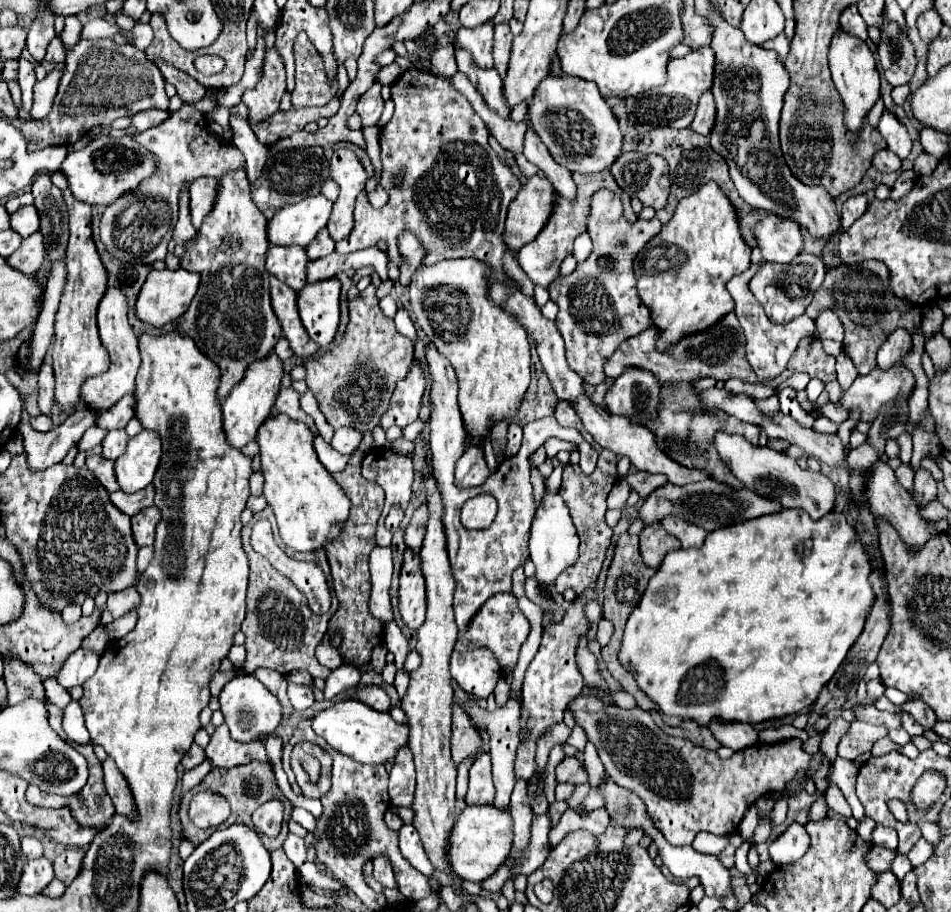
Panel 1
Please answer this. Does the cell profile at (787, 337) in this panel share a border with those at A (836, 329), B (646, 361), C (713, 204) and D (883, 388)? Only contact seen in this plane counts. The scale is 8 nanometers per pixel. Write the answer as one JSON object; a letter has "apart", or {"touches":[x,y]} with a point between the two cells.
{"A":{"touches":[814,327]},"B":{"touches":[745,346]},"C":{"touches":[729,291]},"D":"apart"}

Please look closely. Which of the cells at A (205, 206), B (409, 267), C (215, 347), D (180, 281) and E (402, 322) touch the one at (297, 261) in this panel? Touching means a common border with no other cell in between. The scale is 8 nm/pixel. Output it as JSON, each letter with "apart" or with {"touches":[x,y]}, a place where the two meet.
{"A":"apart","B":"apart","C":{"touches":[265,260]},"D":"apart","E":"apart"}

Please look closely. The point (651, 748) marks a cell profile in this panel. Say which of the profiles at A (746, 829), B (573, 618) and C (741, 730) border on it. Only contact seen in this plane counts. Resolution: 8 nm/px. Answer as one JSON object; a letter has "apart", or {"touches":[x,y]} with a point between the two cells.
{"A":{"touches":[744,814]},"B":{"touches":[572,700]},"C":{"touches":[747,746]}}

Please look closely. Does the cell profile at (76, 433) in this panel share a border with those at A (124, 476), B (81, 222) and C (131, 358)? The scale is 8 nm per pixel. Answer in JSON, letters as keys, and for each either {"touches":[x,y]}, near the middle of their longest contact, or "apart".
{"A":"apart","B":{"touches":[75,408]},"C":{"touches":[90,406]}}

